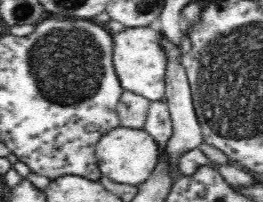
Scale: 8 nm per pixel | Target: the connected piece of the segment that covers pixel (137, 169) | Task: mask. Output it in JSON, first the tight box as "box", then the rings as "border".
{"box":[94,125,159,186],"border":[[[123,125],[116,127],[101,137],[94,152],[102,176],[127,186],[145,183],[159,161],[159,144],[145,128],[133,129]]]}

